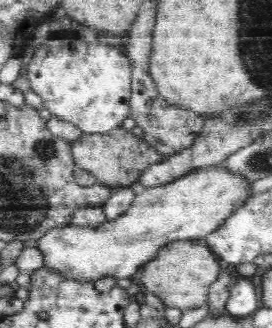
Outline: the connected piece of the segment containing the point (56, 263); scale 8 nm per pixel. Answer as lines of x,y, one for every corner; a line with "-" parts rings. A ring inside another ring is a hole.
212,164
204,168
194,168
174,182
143,189
133,199
130,208
122,216
107,219
97,227
68,225
48,230
37,240
38,249
43,255
43,265
62,276
72,276
75,280
98,280
102,276
134,279
137,269
149,264
158,257
159,249
174,240
203,241
207,234
214,232
238,207
250,198
252,183
240,173
230,172
223,164

